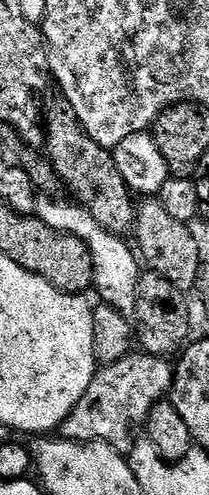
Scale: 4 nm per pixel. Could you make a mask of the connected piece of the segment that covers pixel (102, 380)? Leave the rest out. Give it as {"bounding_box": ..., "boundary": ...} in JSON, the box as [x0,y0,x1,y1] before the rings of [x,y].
{"bounding_box":[60,351,174,454],"boundary":[[[133,351],[118,362],[103,365],[86,386],[86,394],[60,425],[61,437],[78,442],[106,443],[121,454],[131,453],[156,403],[172,390],[174,364],[171,359]]]}

